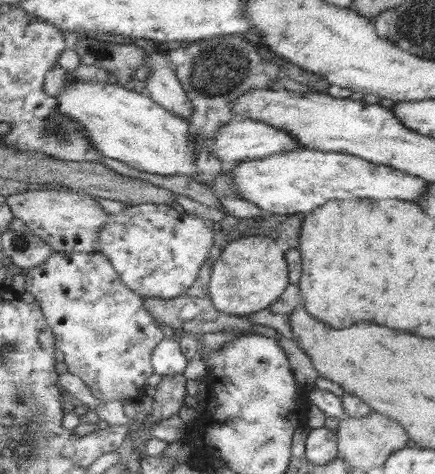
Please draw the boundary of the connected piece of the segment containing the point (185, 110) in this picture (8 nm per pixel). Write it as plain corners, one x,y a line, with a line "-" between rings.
149,53
146,55
145,66
152,70
145,81
149,96
167,111
191,122
194,103
182,87
169,55

